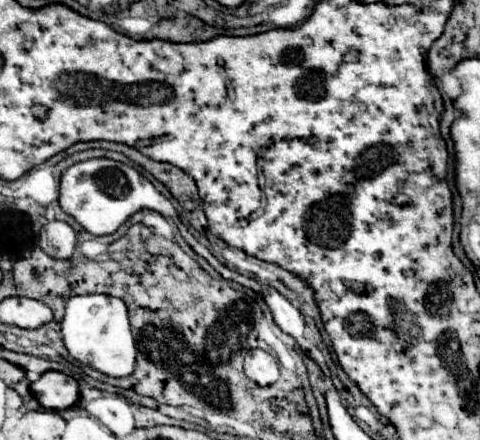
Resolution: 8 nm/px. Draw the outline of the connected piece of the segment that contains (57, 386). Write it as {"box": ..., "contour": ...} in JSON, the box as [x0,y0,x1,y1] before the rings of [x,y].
{"box":[30,372,80,410],"contour":[[[44,372],[40,380],[32,382],[30,386],[32,396],[40,402],[42,408],[50,410],[66,410],[72,408],[80,400],[78,382],[72,376],[62,372]]]}

